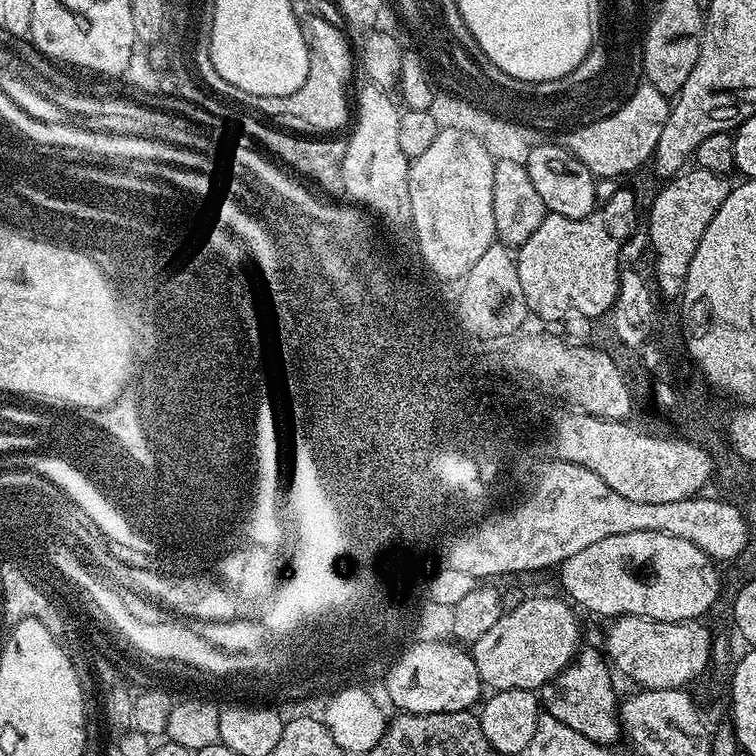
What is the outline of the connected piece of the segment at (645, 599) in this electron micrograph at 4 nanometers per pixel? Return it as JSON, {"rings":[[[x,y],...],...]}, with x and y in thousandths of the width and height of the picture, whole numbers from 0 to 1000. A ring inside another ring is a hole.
{"rings":[[[835,702],[832,706],[807,708],[806,712],[796,712],[792,717],[786,717],[782,722],[775,722],[766,733],[759,733],[759,737],[750,739],[749,743],[739,747],[738,758],[741,757],[741,770],[749,780],[749,787],[761,800],[770,800],[778,808],[788,812],[786,815],[800,817],[819,817],[823,815],[844,815],[860,816],[868,821],[906,821],[907,815],[915,815],[926,807],[931,807],[937,802],[937,796],[944,788],[944,780],[950,780],[950,765],[944,765],[942,751],[937,749],[937,743],[929,738],[929,729],[923,728],[918,720],[907,720],[907,717],[897,717],[890,710],[880,706],[861,706],[858,702]]]}

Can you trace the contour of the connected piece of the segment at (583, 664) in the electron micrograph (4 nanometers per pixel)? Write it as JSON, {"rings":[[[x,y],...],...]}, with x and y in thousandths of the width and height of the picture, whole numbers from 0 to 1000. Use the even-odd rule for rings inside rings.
{"rings":[[[769,856],[761,873],[717,911],[717,937],[721,943],[738,955],[749,955],[754,966],[765,966],[765,971],[775,971],[792,984],[813,985],[823,974],[820,959],[821,927],[815,926],[815,915],[810,911],[811,885],[802,872],[800,864],[791,857]]]}

